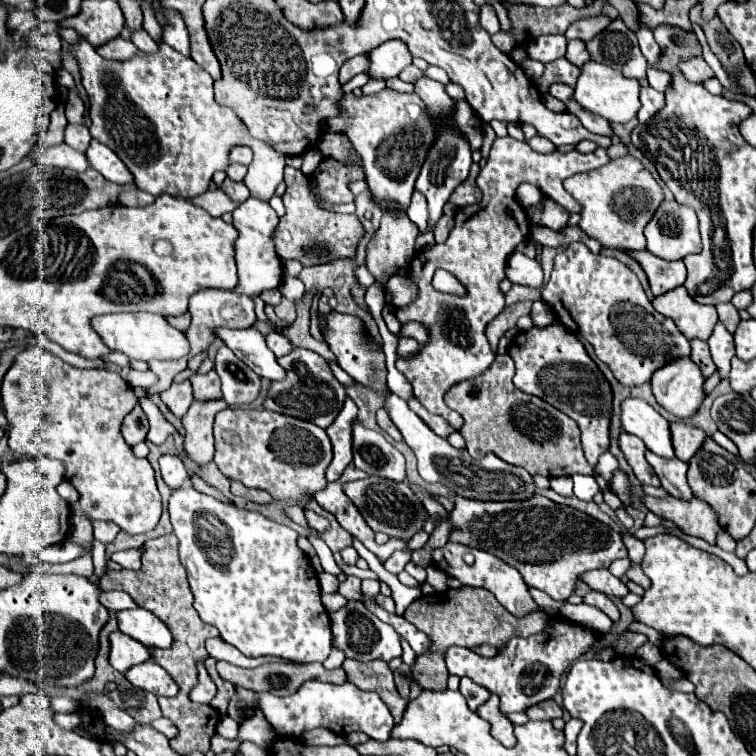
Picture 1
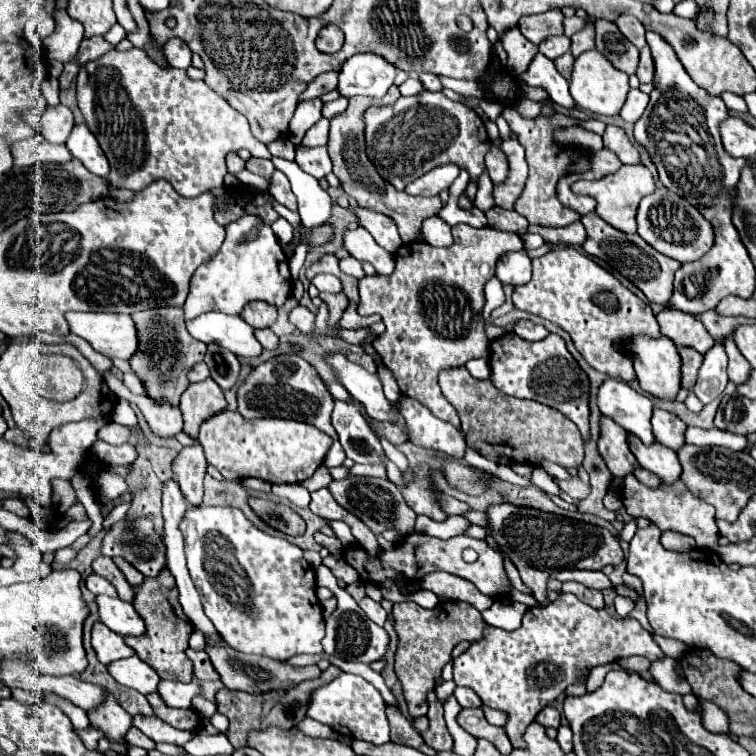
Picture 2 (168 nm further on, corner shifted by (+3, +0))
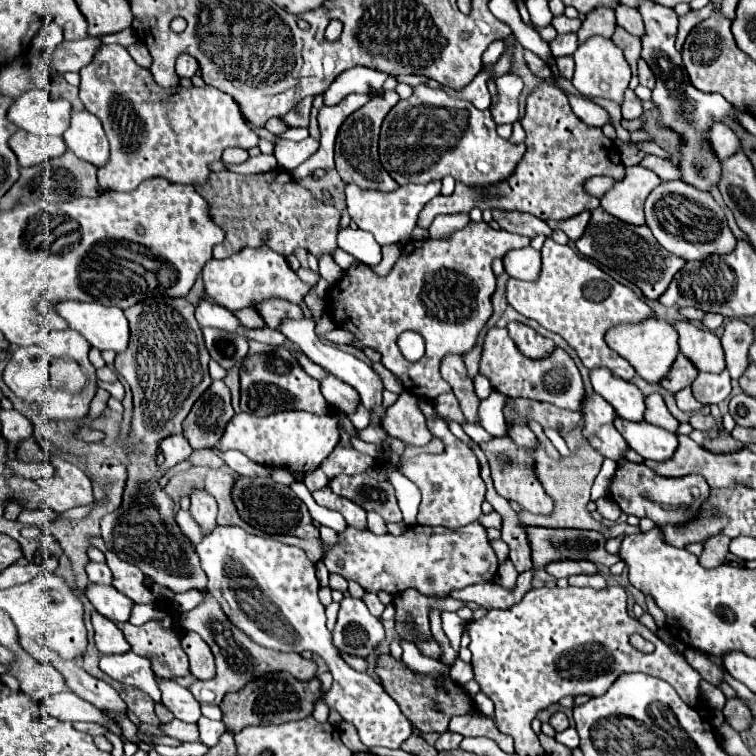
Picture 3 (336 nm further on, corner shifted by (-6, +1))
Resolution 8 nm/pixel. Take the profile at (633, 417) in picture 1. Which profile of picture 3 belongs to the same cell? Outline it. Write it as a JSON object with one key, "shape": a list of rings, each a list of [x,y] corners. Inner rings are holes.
{"shape":[[[599,368],[599,370],[591,370],[591,384],[593,390],[603,396],[621,418],[631,420],[631,422],[643,422],[643,414],[645,414],[645,396],[641,394],[641,390],[623,380],[613,376],[609,370]]]}

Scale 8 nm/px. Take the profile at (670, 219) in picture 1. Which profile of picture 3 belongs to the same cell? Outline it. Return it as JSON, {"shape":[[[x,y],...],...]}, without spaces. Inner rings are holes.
{"shape":[[[681,180],[661,182],[645,202],[645,220],[657,242],[683,260],[703,260],[709,254],[727,254],[737,238],[727,226],[721,206],[709,192],[701,192]]]}

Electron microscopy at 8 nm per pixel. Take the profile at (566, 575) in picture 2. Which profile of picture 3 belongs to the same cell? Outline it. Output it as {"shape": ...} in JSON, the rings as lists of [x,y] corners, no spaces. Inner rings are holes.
{"shape":[[[551,562],[545,570],[555,578],[569,578],[573,574],[597,574],[597,566],[591,562]]]}

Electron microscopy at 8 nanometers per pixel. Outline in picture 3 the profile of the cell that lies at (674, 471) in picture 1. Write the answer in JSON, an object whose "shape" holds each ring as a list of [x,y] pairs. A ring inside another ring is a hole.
{"shape":[[[617,418],[615,426],[623,434],[627,444],[639,456],[649,458],[649,460],[665,462],[675,454],[679,446],[675,434],[667,430],[659,430],[657,426],[651,426],[647,422],[627,422],[623,418]]]}

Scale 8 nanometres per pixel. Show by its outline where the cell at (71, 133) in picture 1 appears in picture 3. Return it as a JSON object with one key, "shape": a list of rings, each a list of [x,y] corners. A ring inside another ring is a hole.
{"shape":[[[29,90],[7,112],[21,130],[37,136],[63,136],[71,124],[71,102],[53,98],[47,90]]]}

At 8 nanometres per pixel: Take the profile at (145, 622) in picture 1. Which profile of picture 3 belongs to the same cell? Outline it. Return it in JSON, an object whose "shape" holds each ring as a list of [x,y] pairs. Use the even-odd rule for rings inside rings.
{"shape":[[[89,584],[85,594],[91,600],[91,604],[95,606],[95,610],[99,614],[103,614],[105,618],[109,618],[111,622],[119,624],[119,622],[127,622],[131,618],[135,602],[131,598],[127,598],[125,594],[121,594],[119,590],[115,590],[113,586]]]}

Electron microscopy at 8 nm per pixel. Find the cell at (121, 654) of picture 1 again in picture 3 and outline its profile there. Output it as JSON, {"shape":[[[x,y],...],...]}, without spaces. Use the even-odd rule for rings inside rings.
{"shape":[[[93,612],[91,622],[95,628],[95,644],[101,654],[123,654],[131,650],[123,632],[113,622],[107,622],[107,618],[103,618],[99,612]]]}

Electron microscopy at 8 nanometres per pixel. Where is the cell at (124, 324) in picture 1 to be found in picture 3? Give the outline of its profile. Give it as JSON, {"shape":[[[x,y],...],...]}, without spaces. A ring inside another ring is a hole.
{"shape":[[[71,300],[61,302],[55,310],[69,322],[69,328],[81,332],[91,346],[115,352],[127,350],[131,332],[123,310]]]}

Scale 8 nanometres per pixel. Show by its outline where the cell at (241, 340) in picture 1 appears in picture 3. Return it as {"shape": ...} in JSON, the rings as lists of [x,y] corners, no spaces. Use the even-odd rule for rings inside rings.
{"shape":[[[211,300],[199,302],[199,306],[195,308],[195,318],[201,328],[217,328],[217,330],[225,330],[225,332],[243,330],[241,320],[231,310],[215,306],[215,302],[211,302]]]}

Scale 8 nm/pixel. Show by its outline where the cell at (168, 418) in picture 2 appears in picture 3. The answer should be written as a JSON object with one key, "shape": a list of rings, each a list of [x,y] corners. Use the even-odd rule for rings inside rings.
{"shape":[[[179,432],[179,434],[171,434],[171,436],[163,438],[161,450],[165,454],[165,466],[171,468],[171,466],[183,462],[191,454],[193,448],[187,444],[187,438],[183,436],[183,432]]]}

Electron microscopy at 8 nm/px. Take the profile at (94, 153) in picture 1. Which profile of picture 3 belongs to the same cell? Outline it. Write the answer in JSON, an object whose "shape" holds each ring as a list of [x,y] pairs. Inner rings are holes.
{"shape":[[[75,112],[71,116],[71,126],[63,134],[67,148],[81,160],[91,162],[101,168],[109,162],[109,142],[97,116],[89,112]]]}

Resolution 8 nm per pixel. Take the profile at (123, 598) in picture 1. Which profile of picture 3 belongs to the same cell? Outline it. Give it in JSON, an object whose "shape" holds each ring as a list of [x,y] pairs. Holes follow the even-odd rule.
{"shape":[[[89,562],[87,576],[89,576],[89,582],[93,582],[93,584],[111,584],[113,582],[113,574],[107,564]]]}

